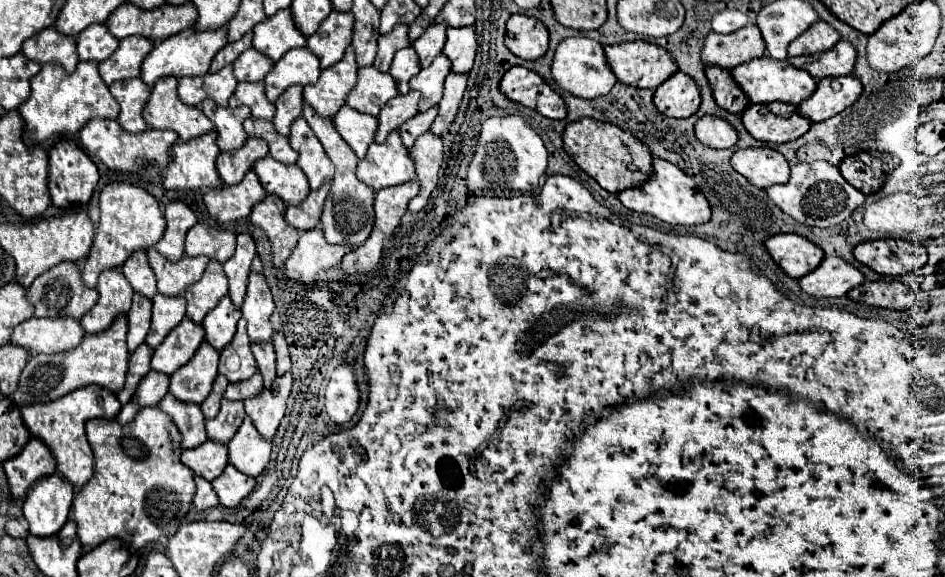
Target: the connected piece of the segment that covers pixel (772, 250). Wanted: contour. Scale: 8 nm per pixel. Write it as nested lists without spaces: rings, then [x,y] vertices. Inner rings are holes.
[[[776,234],[764,242],[772,260],[782,268],[790,278],[802,278],[812,272],[822,260],[824,252],[798,234]]]

